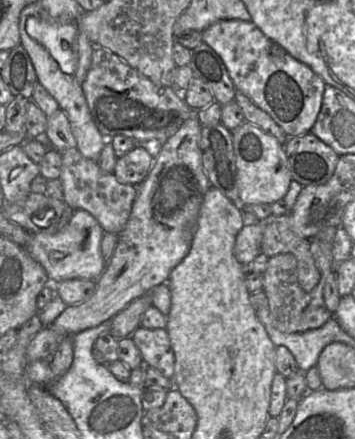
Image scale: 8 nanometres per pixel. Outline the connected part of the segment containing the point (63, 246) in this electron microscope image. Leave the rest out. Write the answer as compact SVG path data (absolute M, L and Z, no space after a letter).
M76 209L69 222L58 231L31 234L24 249L44 268L50 284L76 278L97 280L107 264L101 251L103 235L103 228L89 212Z

